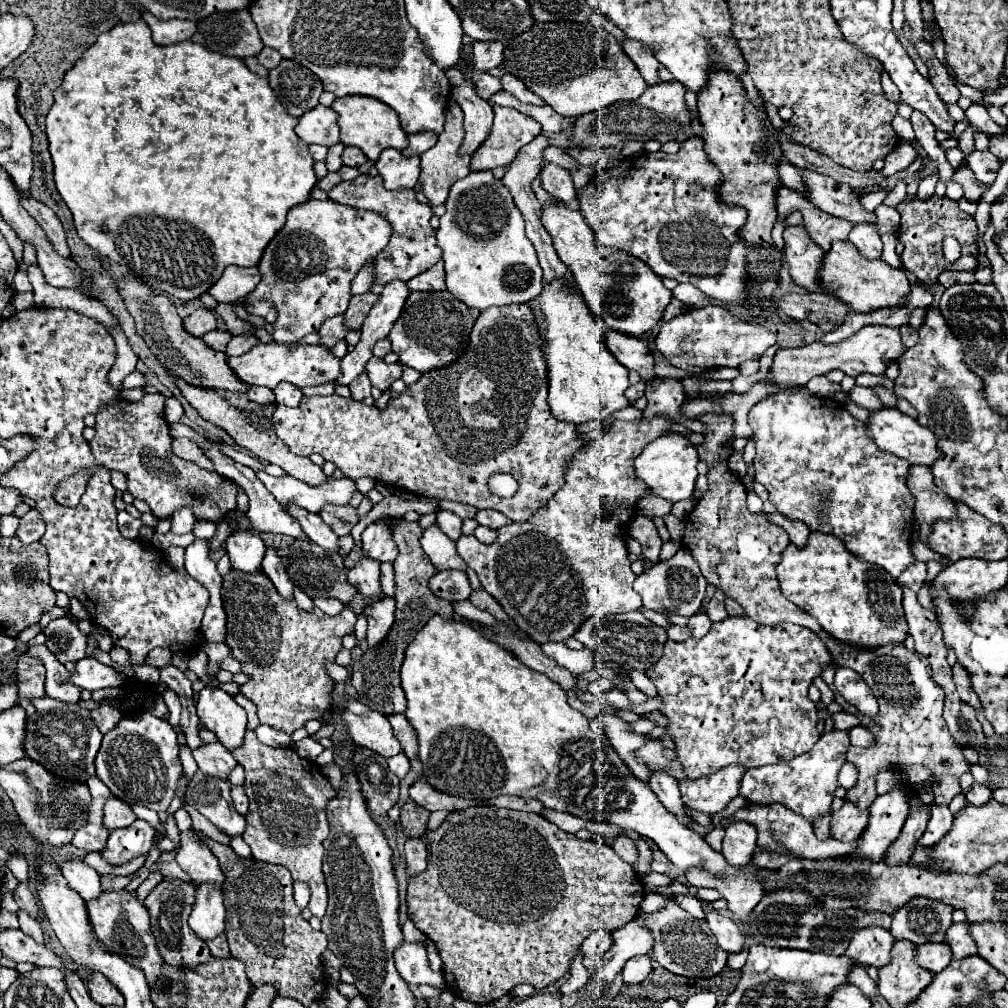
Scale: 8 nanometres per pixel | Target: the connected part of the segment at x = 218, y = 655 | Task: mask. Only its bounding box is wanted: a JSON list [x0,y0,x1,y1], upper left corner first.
[202,643,231,675]

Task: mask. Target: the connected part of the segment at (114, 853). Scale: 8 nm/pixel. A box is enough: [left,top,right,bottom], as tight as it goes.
[100,820,156,866]

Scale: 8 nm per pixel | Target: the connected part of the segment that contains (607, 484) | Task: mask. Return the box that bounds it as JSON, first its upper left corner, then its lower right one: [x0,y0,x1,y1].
[456,416,676,644]

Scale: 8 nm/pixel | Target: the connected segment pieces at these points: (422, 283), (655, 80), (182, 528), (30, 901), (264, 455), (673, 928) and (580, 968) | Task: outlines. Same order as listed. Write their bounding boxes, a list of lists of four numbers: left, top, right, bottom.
[[406,260,446,290],[622,40,660,86],[172,508,194,534],[14,884,40,918],[172,374,330,486],[640,870,728,978],[560,950,588,995]]

